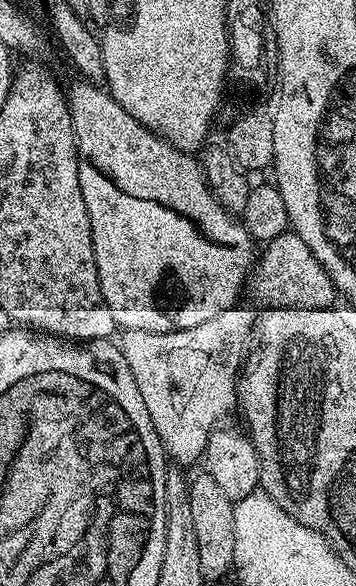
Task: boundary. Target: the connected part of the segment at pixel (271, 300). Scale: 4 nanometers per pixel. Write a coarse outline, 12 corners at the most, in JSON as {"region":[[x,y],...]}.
{"region":[[291,230],[263,245],[250,273],[264,306],[338,300],[310,246]]}

